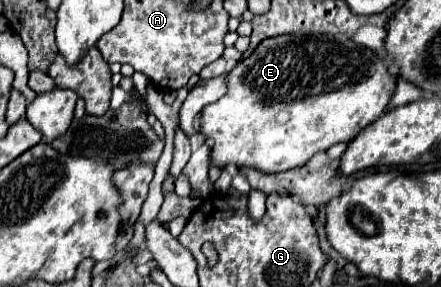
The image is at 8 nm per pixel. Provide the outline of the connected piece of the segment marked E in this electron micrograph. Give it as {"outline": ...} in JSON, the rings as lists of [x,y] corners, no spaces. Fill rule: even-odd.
{"outline":[[[279,35],[269,37],[257,49],[241,59],[227,73],[227,95],[203,107],[199,113],[199,133],[211,141],[211,167],[237,165],[251,167],[263,173],[281,173],[305,165],[315,153],[329,149],[335,143],[349,141],[363,127],[383,115],[395,91],[395,77],[387,71],[381,57],[351,39],[333,37],[299,37]]]}

